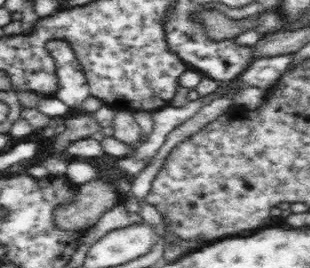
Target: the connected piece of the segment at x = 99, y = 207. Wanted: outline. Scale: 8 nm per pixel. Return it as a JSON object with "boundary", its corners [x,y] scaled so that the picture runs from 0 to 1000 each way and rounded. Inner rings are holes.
{"boundary":[[[326,660],[255,690],[235,750],[171,784],[171,832],[181,851],[226,866],[300,847],[342,787],[381,761],[384,728],[368,687]]]}

